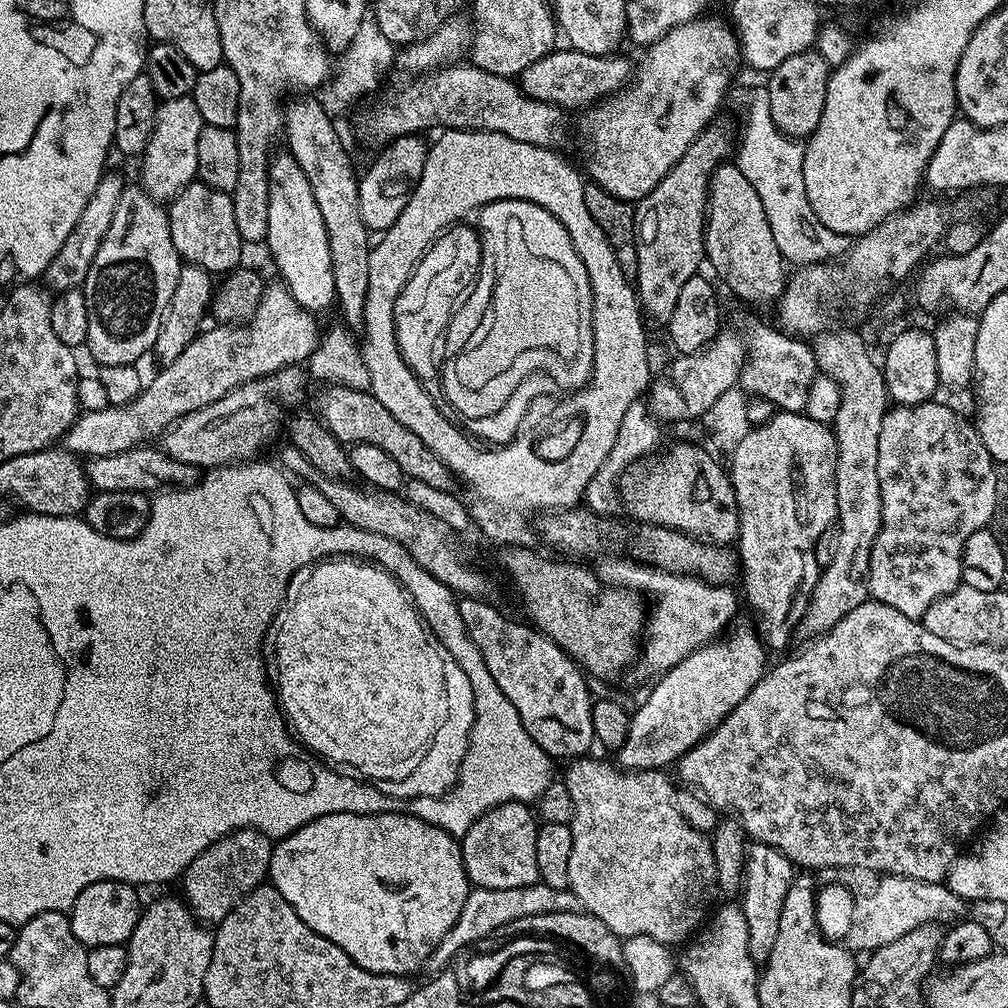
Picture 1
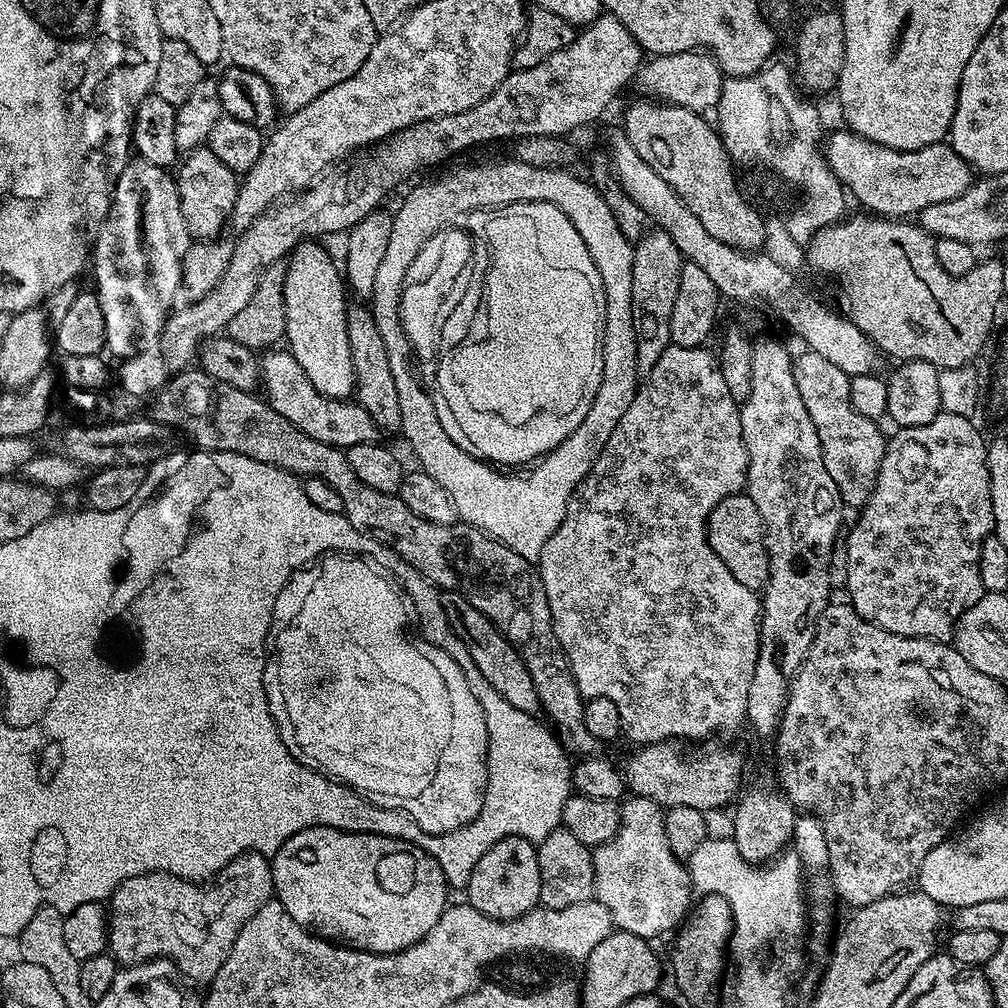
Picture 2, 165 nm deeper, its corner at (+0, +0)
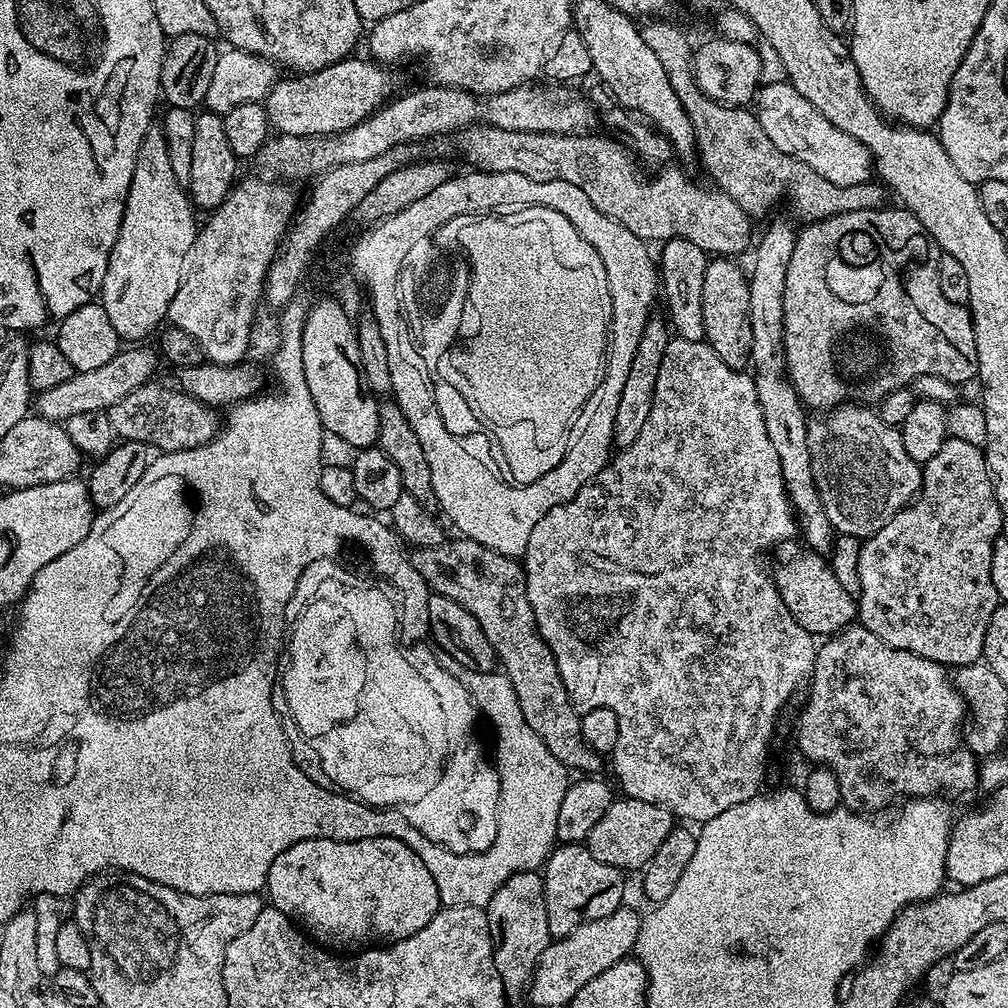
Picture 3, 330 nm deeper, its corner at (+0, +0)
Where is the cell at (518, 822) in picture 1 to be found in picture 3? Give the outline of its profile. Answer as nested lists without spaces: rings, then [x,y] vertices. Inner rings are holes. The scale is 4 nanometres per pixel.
[[[533,870],[506,878],[506,882],[502,882],[502,886],[490,898],[486,911],[493,946],[492,957],[504,983],[504,993],[510,998],[520,996],[523,992],[525,995],[536,964],[550,943],[543,875]]]

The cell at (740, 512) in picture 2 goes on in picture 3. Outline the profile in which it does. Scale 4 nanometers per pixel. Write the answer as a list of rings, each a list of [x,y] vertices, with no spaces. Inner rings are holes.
[[[790,539],[785,544],[776,545],[775,556],[776,569],[773,567],[770,575],[776,583],[778,594],[782,602],[786,602],[786,610],[794,614],[794,618],[813,638],[835,636],[857,619],[857,597],[842,590],[841,583],[834,576],[834,570],[823,555],[811,550],[806,551],[803,543]]]

